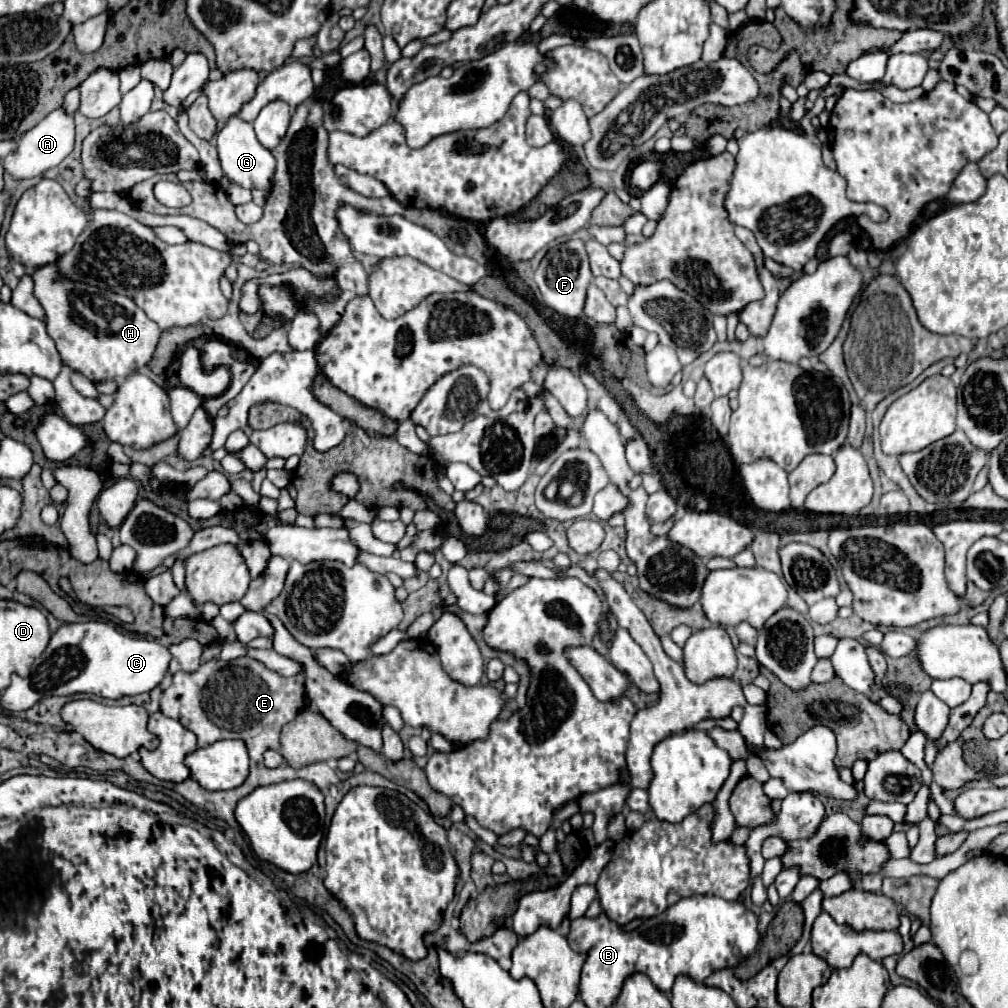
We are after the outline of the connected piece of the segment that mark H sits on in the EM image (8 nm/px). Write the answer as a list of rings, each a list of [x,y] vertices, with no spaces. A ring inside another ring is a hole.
[[[57,263],[37,267],[31,277],[35,283],[33,293],[45,309],[47,333],[57,343],[57,351],[69,369],[93,383],[103,383],[127,377],[149,363],[161,331],[129,297],[85,285],[83,281],[71,281],[61,275]]]

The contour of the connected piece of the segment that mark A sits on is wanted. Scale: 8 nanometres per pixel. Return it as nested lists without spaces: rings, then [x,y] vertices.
[[[55,109],[49,113],[43,121],[39,121],[31,131],[27,131],[19,143],[17,143],[17,153],[11,153],[3,167],[7,173],[11,173],[13,179],[29,179],[45,173],[51,167],[57,167],[73,149],[73,139],[75,139],[75,123],[73,115],[67,113],[65,109]]]

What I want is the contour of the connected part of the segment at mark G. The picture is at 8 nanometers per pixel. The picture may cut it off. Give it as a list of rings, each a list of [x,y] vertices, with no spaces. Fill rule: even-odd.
[[[239,115],[229,117],[229,121],[225,123],[225,127],[217,133],[217,155],[223,167],[223,173],[237,185],[253,189],[271,189],[271,179],[275,173],[275,157],[271,155],[269,149],[265,149],[253,131],[253,123],[243,121]]]

